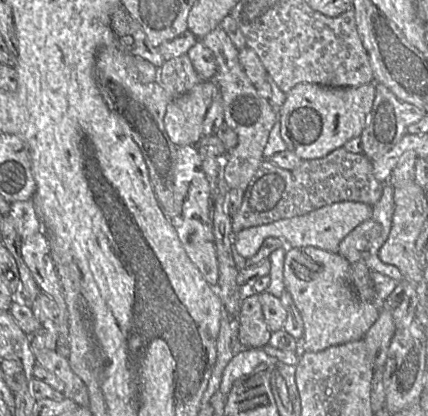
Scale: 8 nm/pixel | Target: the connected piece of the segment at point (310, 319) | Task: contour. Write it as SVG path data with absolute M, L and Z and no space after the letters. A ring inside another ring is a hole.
M289 247L284 259L284 286L304 323L303 351L318 352L333 345L362 340L382 308L362 301L350 279L350 263L337 252L318 247Z

